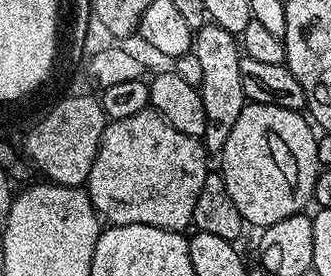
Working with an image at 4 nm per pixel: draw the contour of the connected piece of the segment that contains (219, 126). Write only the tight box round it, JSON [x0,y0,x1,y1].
[191,22,247,154]

